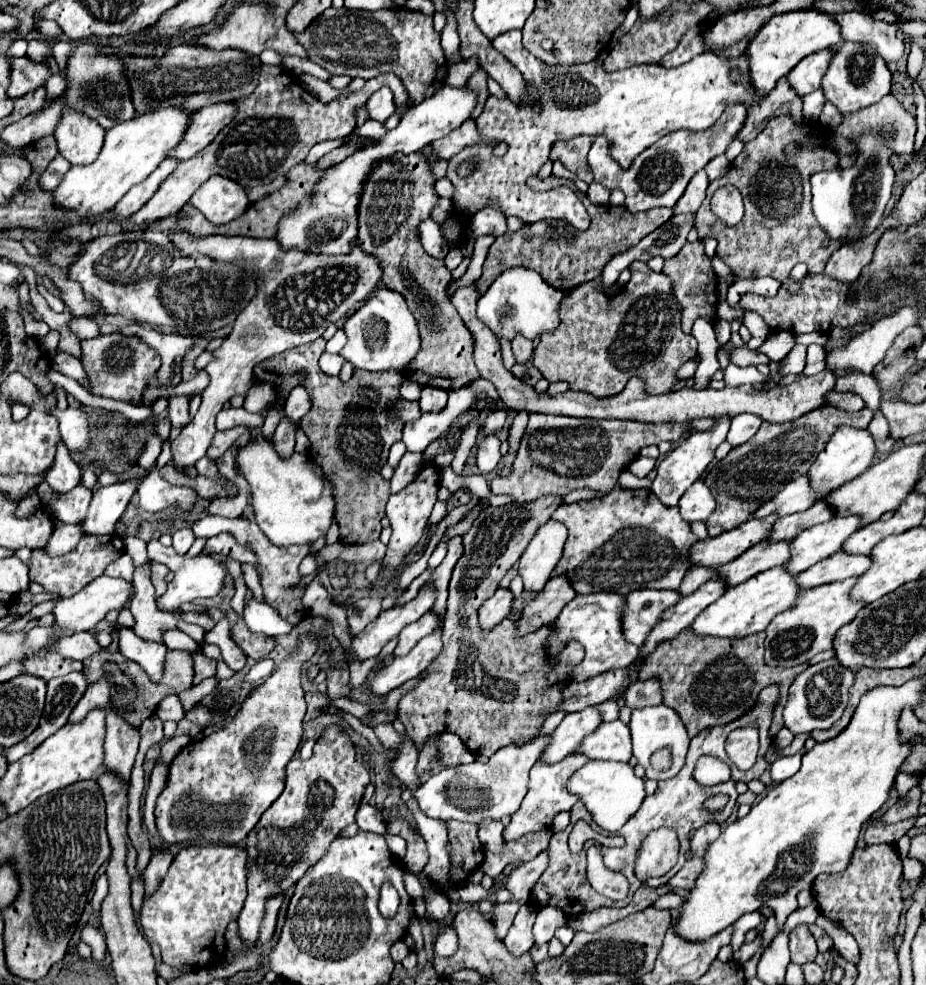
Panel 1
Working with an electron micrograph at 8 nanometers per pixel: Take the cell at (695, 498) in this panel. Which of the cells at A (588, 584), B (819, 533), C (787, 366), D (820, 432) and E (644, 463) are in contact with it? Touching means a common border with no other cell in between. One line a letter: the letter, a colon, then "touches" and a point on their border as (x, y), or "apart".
A: touches (681, 516)
B: apart
C: apart
D: touches (713, 497)
E: apart

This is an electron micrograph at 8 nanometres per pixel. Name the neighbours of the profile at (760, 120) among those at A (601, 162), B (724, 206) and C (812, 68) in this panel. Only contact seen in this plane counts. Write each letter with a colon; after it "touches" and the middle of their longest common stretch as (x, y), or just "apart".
A: touches (743, 123)
B: apart
C: touches (792, 87)

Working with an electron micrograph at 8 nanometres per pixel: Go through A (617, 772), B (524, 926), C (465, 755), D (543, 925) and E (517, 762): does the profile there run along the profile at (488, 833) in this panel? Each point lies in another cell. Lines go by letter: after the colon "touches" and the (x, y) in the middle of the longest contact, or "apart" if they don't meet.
A: apart
B: apart
C: apart
D: apart
E: touches (490, 820)

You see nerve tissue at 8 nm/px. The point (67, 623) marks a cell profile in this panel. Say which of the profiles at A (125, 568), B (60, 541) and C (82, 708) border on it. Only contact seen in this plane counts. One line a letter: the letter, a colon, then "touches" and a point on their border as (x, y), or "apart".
A: touches (118, 577)
B: apart
C: apart

